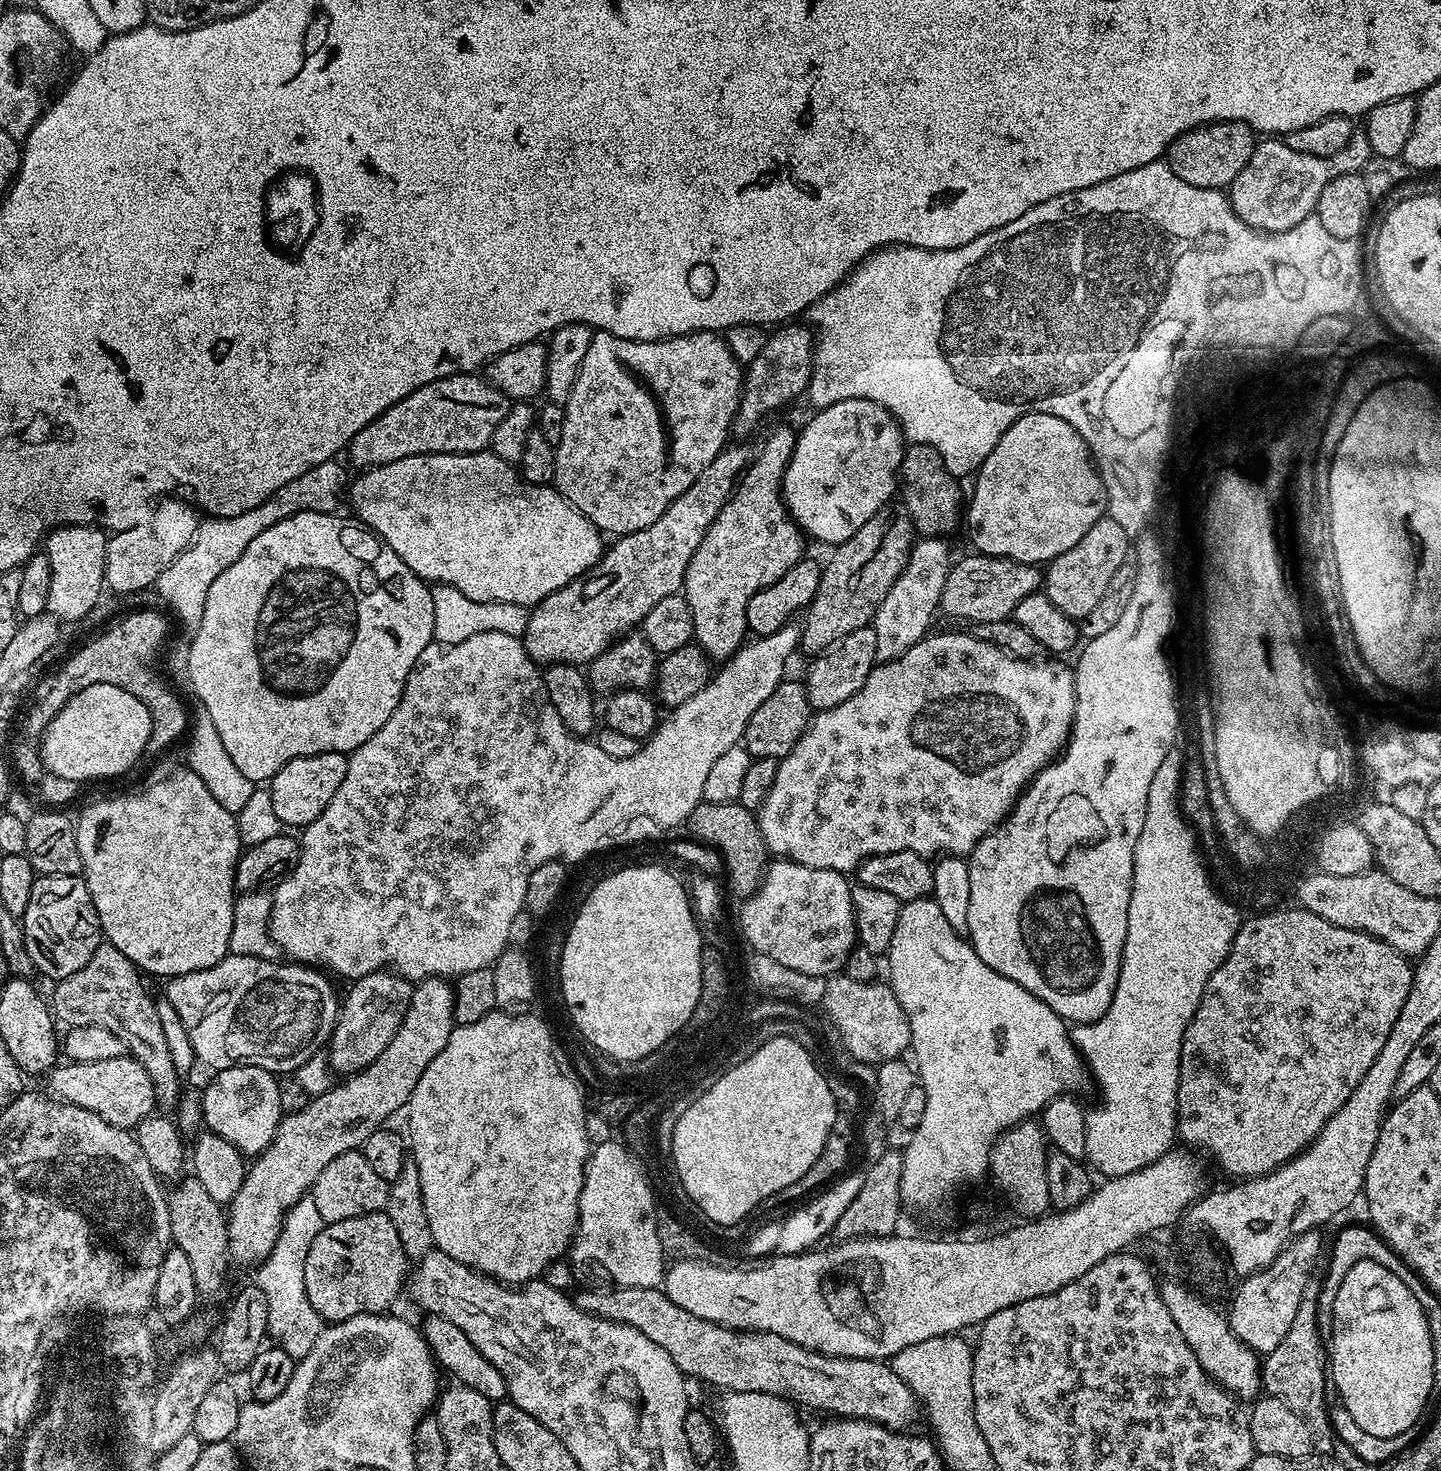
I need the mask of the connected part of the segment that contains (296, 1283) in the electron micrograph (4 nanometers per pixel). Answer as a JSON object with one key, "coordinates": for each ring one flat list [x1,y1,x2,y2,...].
{"coordinates":[[309,1194,302,1197,284,1215,284,1225,274,1250,266,1259,260,1261,255,1269,255,1272,257,1272,256,1276,254,1276,254,1283,258,1286,258,1290,262,1290,262,1294,266,1294,268,1334,271,1343,282,1350,286,1350,286,1354,290,1354,290,1358,297,1362,306,1354,310,1354,310,1350,314,1350,314,1342,322,1330,321,1318,314,1310,314,1306,310,1306,310,1298,306,1298,306,1274,304,1273,304,1267,306,1266,306,1254,310,1254,310,1242,314,1242,314,1238,318,1238,318,1234,324,1229,324,1226,324,1219,322,1214,318,1214,318,1206,314,1206,312,1195]]}

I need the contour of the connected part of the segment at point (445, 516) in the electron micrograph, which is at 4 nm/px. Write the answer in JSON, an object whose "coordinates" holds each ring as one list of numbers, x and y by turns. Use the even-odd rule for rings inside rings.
{"coordinates":[[490,450,418,454,410,458,398,458,398,462,390,462,377,468,361,471,359,475,360,477,356,481,353,479,350,484,350,496,352,492,352,500,356,503,357,514,355,515,359,523,372,529,381,540,384,540,386,546,390,546,390,550,394,550,394,554,398,554,398,558,402,558,402,562,406,562,406,566,410,566,410,570,414,570,414,574,418,574,420,580,454,586,454,590,462,590,462,594,466,594,466,598,474,598,474,602,535,606,542,598,574,582,574,578,586,575,606,551,605,537,600,529,593,526,573,504,568,503,564,495,556,491,555,487,528,483,513,465,507,464]]}

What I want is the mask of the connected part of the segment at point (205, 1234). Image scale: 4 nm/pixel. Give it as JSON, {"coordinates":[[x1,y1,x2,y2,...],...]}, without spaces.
{"coordinates":[[185,1175,176,1185,178,1186,173,1192,167,1193,172,1244,180,1248,190,1261,197,1293,201,1297,216,1296,223,1290,224,1283,228,1280,228,1268,230,1269,228,1217,225,1209,214,1202,214,1198,210,1198,196,1176]]}

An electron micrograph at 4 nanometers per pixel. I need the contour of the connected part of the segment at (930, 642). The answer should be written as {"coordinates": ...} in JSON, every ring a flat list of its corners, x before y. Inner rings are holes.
{"coordinates":[[940,632,937,636,925,636,898,658,877,663,854,698,846,698,842,706,817,711,802,738,798,738,794,750,779,760,774,786,770,786,770,794,758,809,760,833,764,835,769,853,802,866,829,868,845,874,855,873,863,860,878,854,894,854,898,850,914,850,914,854,929,858,941,854,967,857,978,842,982,842,982,838,986,838,1007,818,1032,779,1063,753,1068,742,1076,709,1076,682,1073,669,1056,660,1059,659,1020,660,990,642,982,642,975,634]]}

